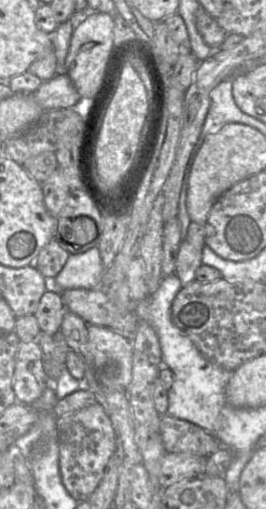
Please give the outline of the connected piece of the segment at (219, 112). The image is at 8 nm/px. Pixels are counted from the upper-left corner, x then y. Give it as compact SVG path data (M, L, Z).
M232 78L221 81L210 93L210 107L198 141L191 153L188 165L193 165L204 139L226 123L237 123L237 119L250 116L236 105L232 94Z

